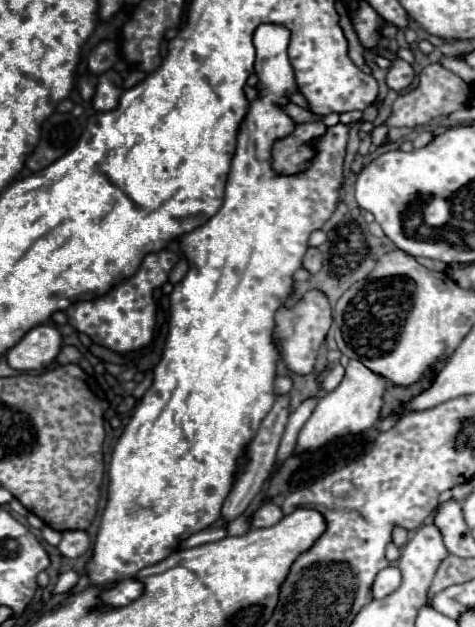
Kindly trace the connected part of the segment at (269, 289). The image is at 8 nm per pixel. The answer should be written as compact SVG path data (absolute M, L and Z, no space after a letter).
M260 24L254 30L252 42L254 42L254 48L256 48L254 72L258 76L256 90L258 90L258 98L260 100L250 102L248 112L246 112L246 116L244 116L244 120L240 124L236 154L232 158L232 168L230 168L228 182L226 182L224 204L202 226L198 226L196 230L192 230L188 234L182 234L178 238L180 250L186 256L190 268L194 268L200 274L192 273L184 276L174 286L176 292L170 294L170 330L168 330L168 338L166 338L166 344L164 344L162 358L160 358L160 362L154 368L154 382L146 390L146 394L140 400L140 404L136 406L130 422L126 424L126 428L124 428L122 436L118 438L118 444L116 444L116 448L112 452L112 462L110 462L110 470L108 470L108 476L110 476L108 506L104 510L102 524L100 524L100 530L98 530L98 538L96 538L96 544L94 544L94 556L88 562L88 566L86 566L92 584L98 584L100 586L100 584L110 584L114 580L118 582L116 588L102 592L100 598L102 598L102 606L104 608L120 608L120 606L130 604L132 600L136 600L142 594L142 590L144 590L144 586L140 582L136 582L136 578L134 578L134 574L140 568L164 560L166 556L170 556L176 550L176 544L180 544L180 540L184 540L190 534L196 534L196 532L200 532L204 528L210 528L214 522L220 520L222 502L228 496L228 492L232 488L232 482L234 482L234 474L232 472L236 472L236 460L240 456L244 456L246 444L250 444L250 440L258 432L260 422L270 412L270 408L272 408L272 404L276 400L276 394L274 394L274 376L276 376L276 362L280 358L280 348L278 348L278 342L274 340L274 326L276 326L274 314L284 306L284 302L294 292L294 272L298 268L302 268L302 258L304 258L304 254L308 250L308 238L310 238L310 234L314 230L318 230L318 228L324 226L324 222L332 216L332 212L336 210L336 204L338 204L338 190L340 190L342 180L344 180L344 154L346 154L346 142L348 142L348 126L342 124L342 122L338 122L336 126L326 128L326 134L324 136L314 138L310 142L310 146L314 148L316 154L310 160L310 164L308 164L306 170L302 170L298 174L278 174L272 168L272 146L274 146L274 142L278 142L278 140L286 138L288 134L292 134L294 128L296 128L296 122L284 112L284 106L290 102L290 94L296 94L298 92L298 84L296 84L296 78L294 78L294 68L292 68L290 58L288 58L290 30L286 26L280 26L280 24Z

